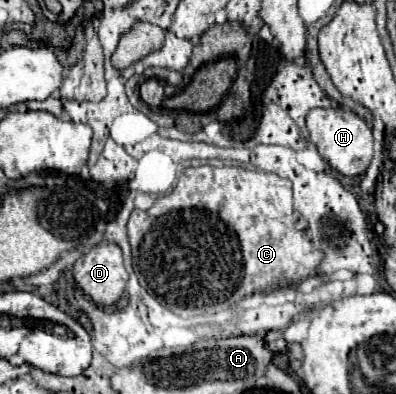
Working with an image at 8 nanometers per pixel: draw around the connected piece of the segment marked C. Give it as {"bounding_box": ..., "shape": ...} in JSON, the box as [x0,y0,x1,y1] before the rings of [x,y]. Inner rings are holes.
{"bounding_box":[128,167,322,309],"shape":[[[188,167],[178,177],[172,193],[154,201],[148,211],[134,209],[128,221],[134,273],[140,285],[162,305],[176,309],[226,309],[240,299],[270,287],[300,285],[316,275],[322,251],[312,247],[304,231],[296,229],[292,207],[292,183],[276,173],[250,171],[246,167]]]}

